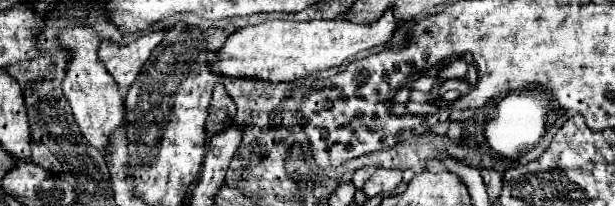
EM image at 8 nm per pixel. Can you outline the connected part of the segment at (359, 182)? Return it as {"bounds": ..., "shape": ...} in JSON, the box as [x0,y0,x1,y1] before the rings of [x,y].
{"bounds":[352,167,376,189],"shape":[[[362,167],[362,169],[358,169],[358,171],[354,173],[352,183],[354,183],[358,189],[362,189],[362,185],[364,185],[374,173],[376,173],[376,167]]]}

